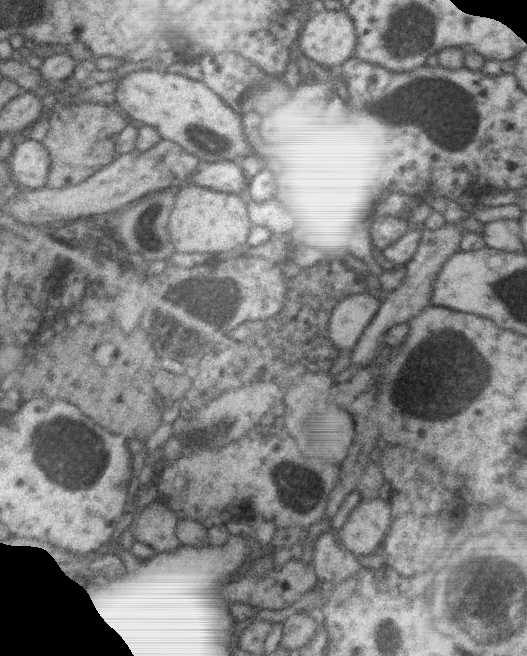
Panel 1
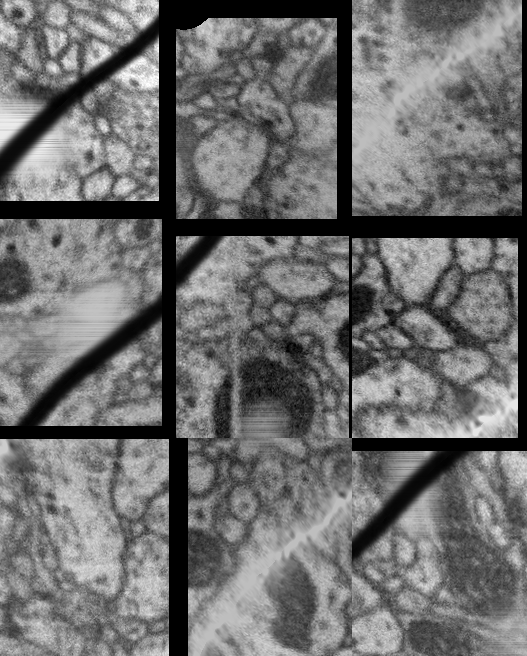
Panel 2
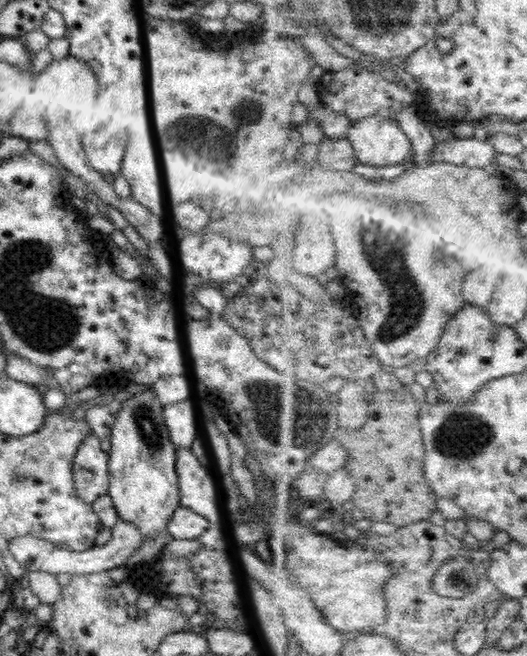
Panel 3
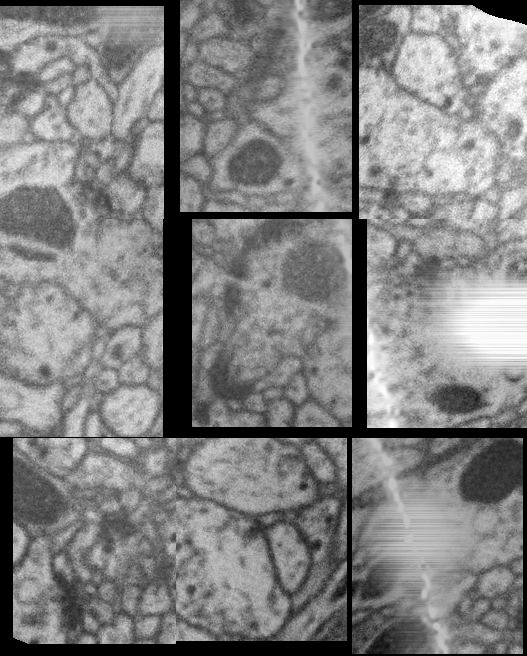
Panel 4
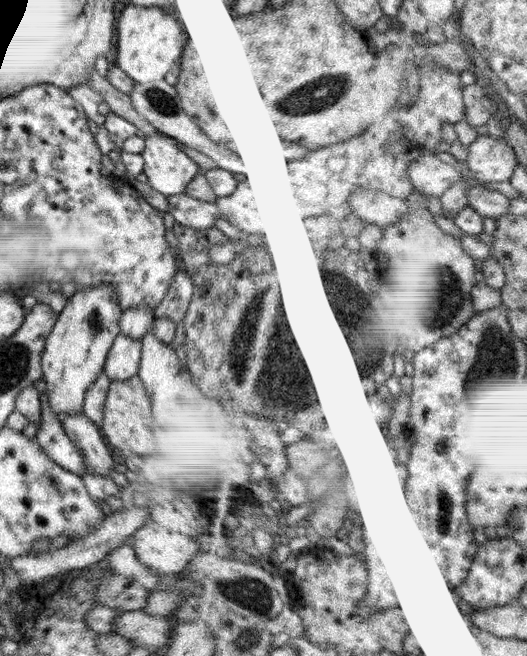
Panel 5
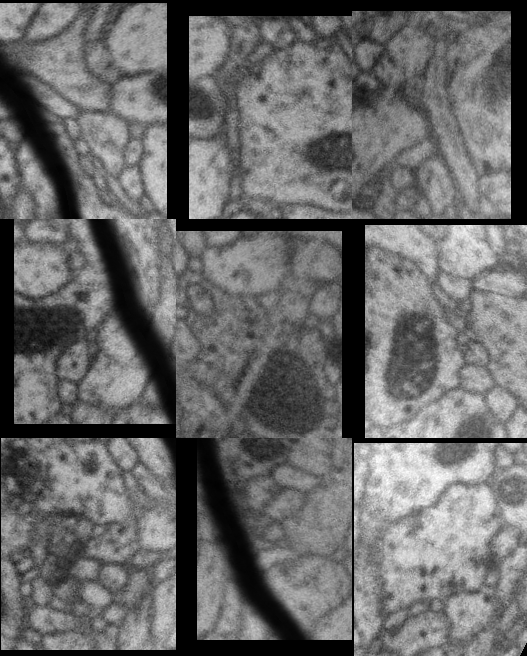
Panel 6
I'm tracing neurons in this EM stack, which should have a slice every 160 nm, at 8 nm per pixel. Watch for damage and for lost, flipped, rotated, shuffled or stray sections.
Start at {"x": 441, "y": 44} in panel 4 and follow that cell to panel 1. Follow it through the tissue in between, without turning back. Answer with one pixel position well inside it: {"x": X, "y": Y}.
{"x": 49, "y": 474}

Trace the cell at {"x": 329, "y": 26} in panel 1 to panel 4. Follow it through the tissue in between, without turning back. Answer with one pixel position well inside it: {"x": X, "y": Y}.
{"x": 292, "y": 558}

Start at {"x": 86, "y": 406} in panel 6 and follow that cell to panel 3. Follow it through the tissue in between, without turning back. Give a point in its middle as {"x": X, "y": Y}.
{"x": 33, "y": 555}

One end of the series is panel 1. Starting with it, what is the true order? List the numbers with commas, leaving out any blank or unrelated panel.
1, 3, 6, 5, 2, 4

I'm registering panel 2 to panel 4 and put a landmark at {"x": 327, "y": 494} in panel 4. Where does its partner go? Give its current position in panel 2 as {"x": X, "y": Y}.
{"x": 417, "y": 291}

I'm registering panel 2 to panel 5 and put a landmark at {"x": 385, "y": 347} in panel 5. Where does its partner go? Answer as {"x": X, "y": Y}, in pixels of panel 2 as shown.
{"x": 314, "y": 401}

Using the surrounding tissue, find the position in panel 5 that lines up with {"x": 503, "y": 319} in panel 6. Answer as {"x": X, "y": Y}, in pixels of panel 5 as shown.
{"x": 515, "y": 240}

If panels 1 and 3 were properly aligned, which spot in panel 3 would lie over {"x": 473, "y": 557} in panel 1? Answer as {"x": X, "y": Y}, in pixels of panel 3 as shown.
{"x": 345, "y": 34}

